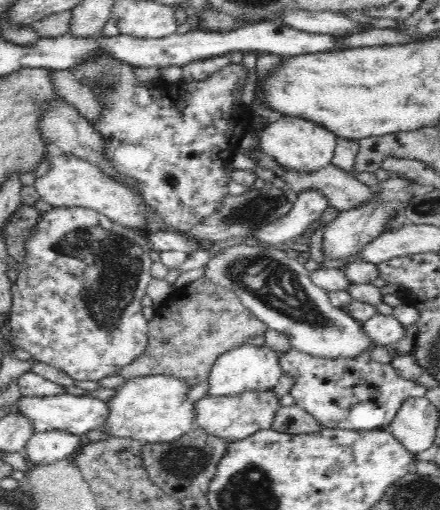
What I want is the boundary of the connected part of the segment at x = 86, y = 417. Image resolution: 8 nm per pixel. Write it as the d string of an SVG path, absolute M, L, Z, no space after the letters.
M57 394L47 397L21 396L17 401L17 412L31 422L35 432L63 431L82 436L93 429L100 429L108 416L106 401L92 396L75 396L72 394Z

